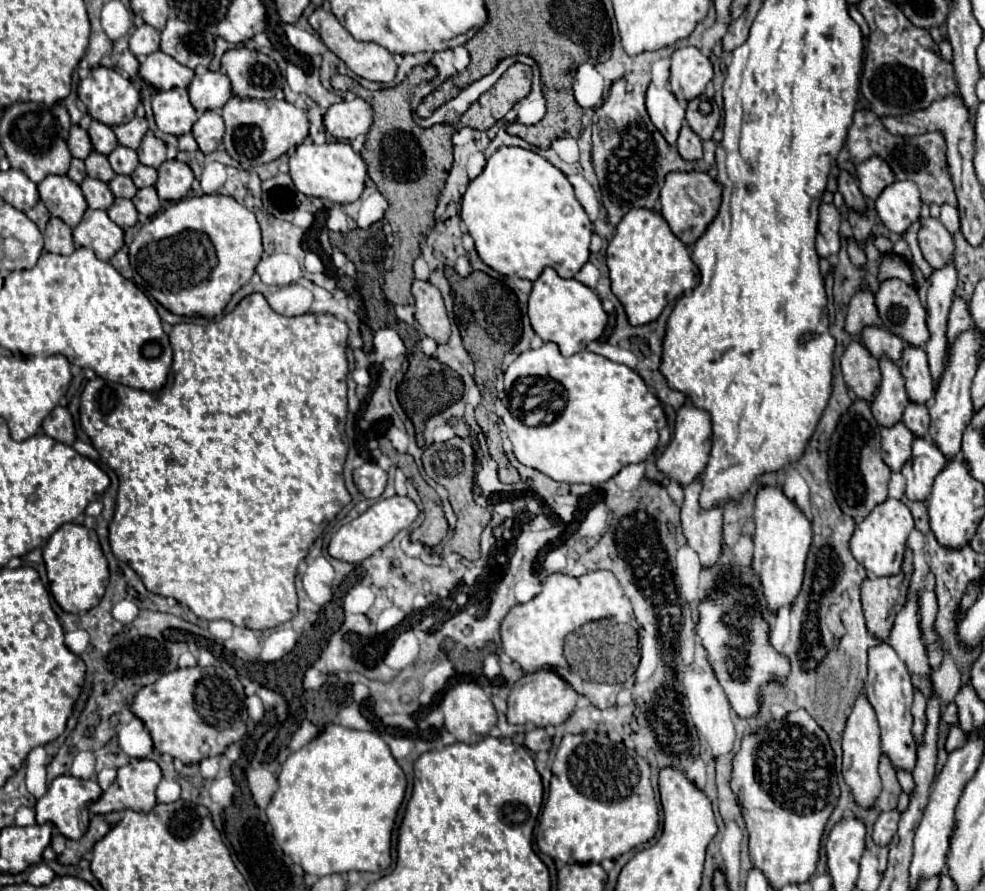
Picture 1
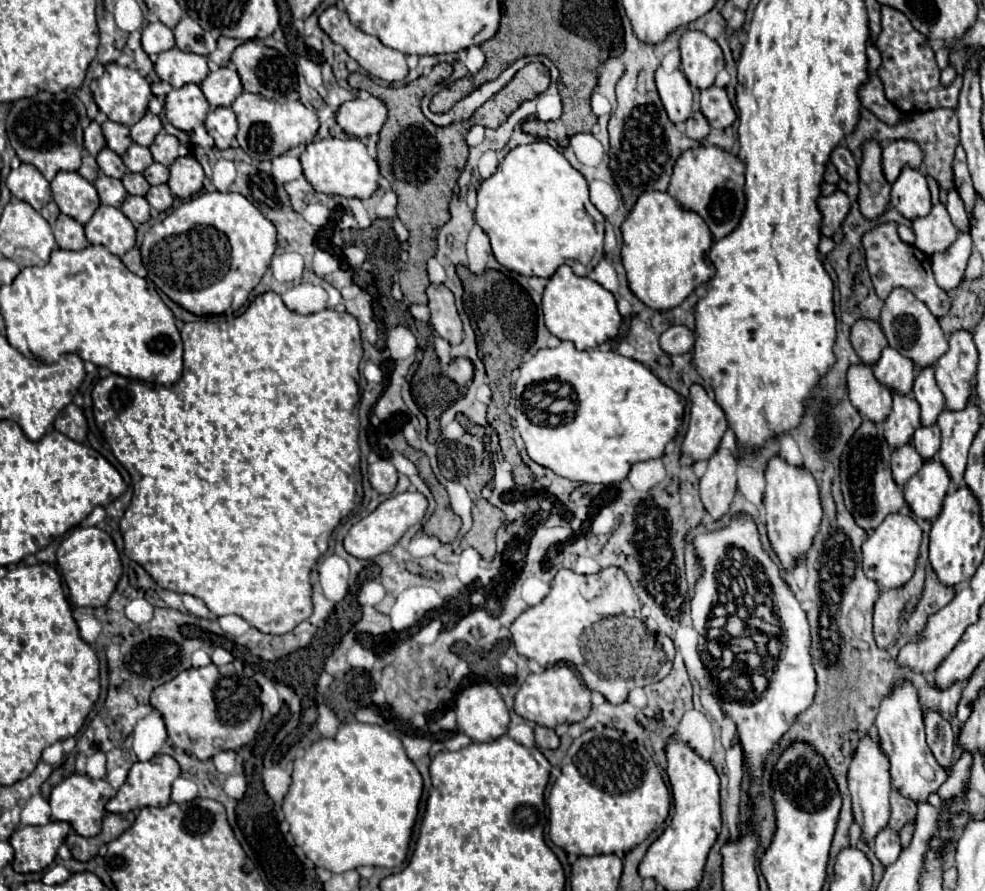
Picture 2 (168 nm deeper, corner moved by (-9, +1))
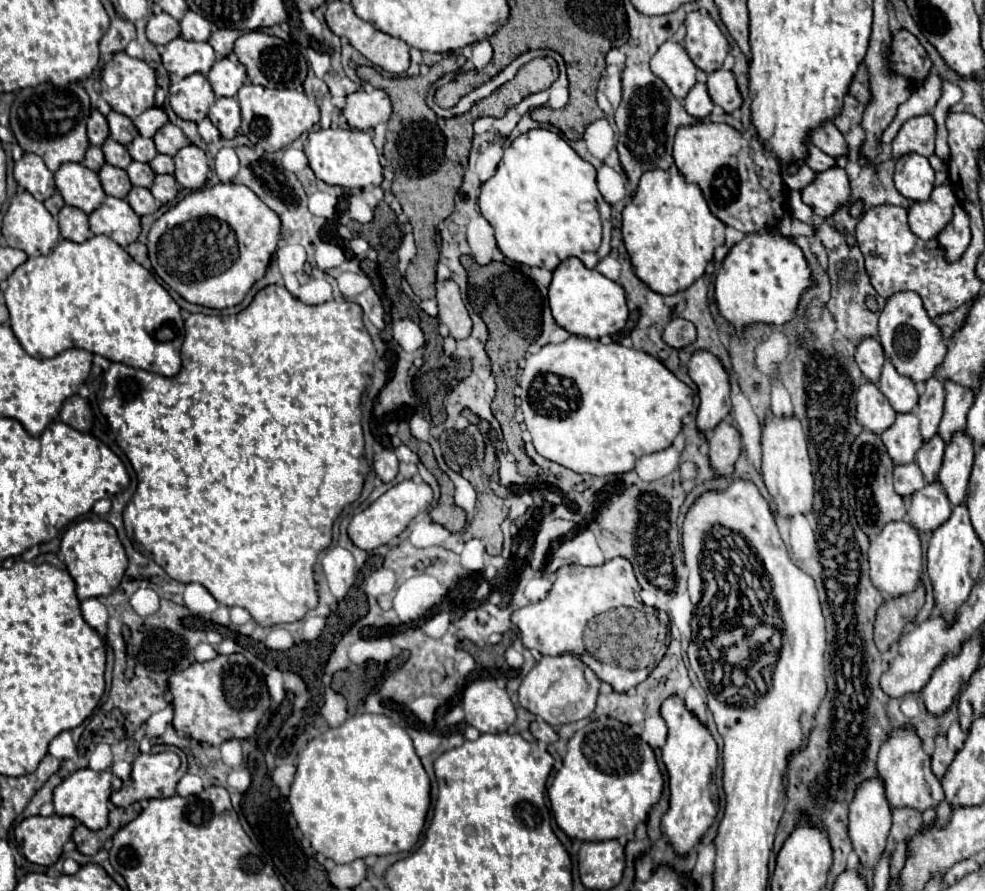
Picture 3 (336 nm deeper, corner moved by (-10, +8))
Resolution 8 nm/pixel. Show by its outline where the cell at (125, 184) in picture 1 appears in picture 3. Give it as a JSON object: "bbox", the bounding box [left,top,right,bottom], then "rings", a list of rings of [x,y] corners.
{"bbox":[126,161,156,187],"rings":[[[132,161],[128,165],[126,173],[128,173],[132,185],[136,185],[136,187],[150,187],[154,183],[154,177],[156,177],[148,163],[138,163],[138,161]]]}

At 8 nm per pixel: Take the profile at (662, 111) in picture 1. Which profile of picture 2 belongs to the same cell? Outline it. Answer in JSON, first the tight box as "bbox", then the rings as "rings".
{"bbox":[655,68,693,126],"rings":[[[659,68],[655,72],[655,82],[669,120],[681,126],[693,112],[693,92],[685,74],[681,70],[665,72]]]}

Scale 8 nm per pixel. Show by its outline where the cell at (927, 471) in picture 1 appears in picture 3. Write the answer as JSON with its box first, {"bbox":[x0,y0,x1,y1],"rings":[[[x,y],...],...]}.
{"bbox":[910,483,952,533],"rings":[[[930,483],[924,489],[916,491],[910,501],[910,523],[918,533],[932,533],[944,521],[948,521],[952,513],[952,503],[948,501],[942,485]]]}

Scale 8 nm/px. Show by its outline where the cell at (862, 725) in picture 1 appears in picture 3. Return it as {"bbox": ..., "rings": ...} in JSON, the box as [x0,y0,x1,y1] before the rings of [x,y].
{"bbox":[848,777,892,869],"rings":[[[878,777],[862,783],[856,791],[856,797],[850,805],[850,825],[848,825],[848,835],[852,841],[852,847],[856,851],[856,855],[860,857],[860,865],[866,869],[874,869],[876,863],[880,861],[884,847],[886,847],[886,839],[890,833],[890,825],[892,825],[892,811],[890,805],[884,797],[884,785]]]}

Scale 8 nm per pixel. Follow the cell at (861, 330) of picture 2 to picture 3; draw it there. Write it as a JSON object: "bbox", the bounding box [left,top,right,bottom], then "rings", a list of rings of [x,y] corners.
{"bbox":[856,337,886,383],"rings":[[[868,337],[858,345],[856,363],[860,365],[860,371],[866,377],[866,381],[876,383],[880,379],[880,369],[884,365],[884,361],[886,361],[886,357],[882,351],[882,345],[876,339]]]}

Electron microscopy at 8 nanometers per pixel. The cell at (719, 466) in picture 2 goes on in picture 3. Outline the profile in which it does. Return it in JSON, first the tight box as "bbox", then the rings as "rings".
{"bbox":[710,421,742,475],"rings":[[[728,421],[718,423],[710,433],[710,463],[714,467],[714,473],[730,475],[740,451],[742,443],[736,427]]]}

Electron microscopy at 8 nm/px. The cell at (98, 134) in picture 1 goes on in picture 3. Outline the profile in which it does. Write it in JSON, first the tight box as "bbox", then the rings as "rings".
{"bbox":[108,111,138,145],"rings":[[[110,111],[108,113],[108,123],[110,123],[110,137],[116,139],[122,145],[128,145],[138,135],[138,129],[134,127],[132,119],[128,119],[122,113]]]}

